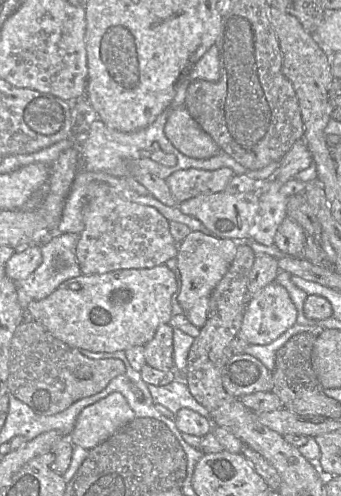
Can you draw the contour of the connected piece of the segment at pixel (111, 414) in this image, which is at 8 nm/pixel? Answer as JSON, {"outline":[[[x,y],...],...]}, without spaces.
{"outline":[[[114,392],[84,408],[70,434],[74,446],[90,450],[136,418],[126,398]]]}

